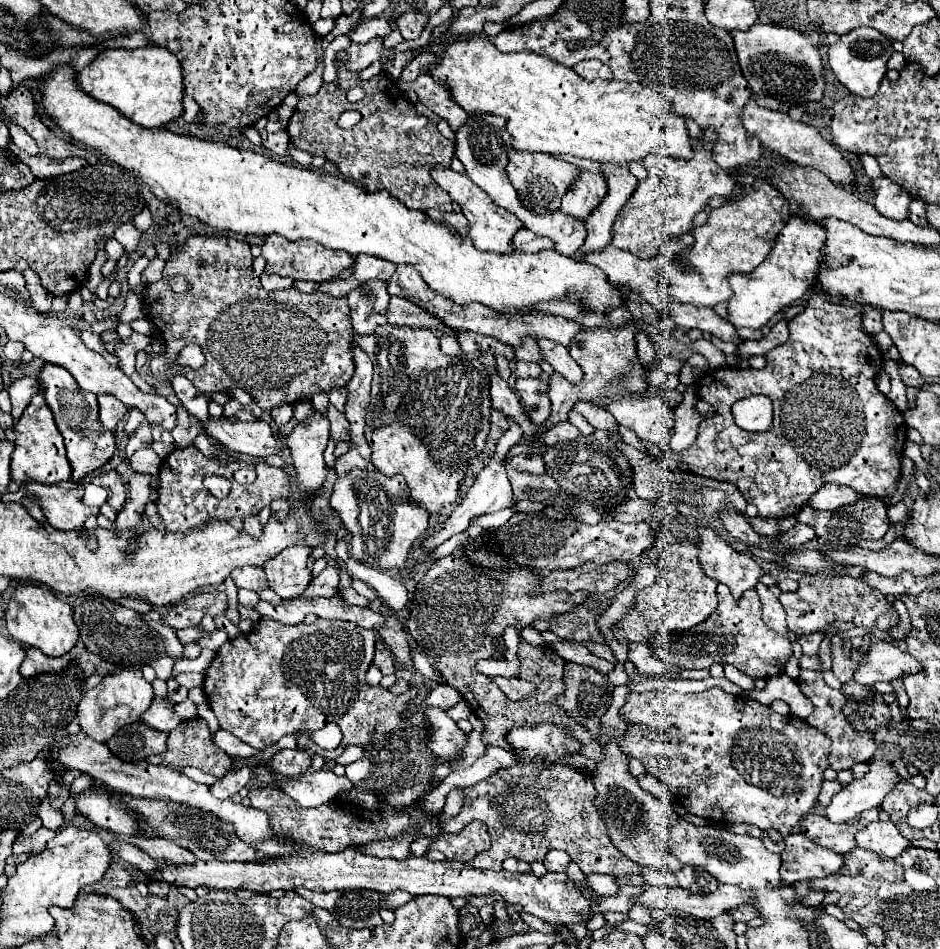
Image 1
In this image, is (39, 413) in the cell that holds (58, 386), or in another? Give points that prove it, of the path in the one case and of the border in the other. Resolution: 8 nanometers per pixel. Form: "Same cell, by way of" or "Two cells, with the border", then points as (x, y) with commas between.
Two cells, with the border (41, 389), (44, 390), (46, 402), (53, 412), (59, 433), (61, 433), (64, 439), (66, 458), (71, 466), (70, 480)

